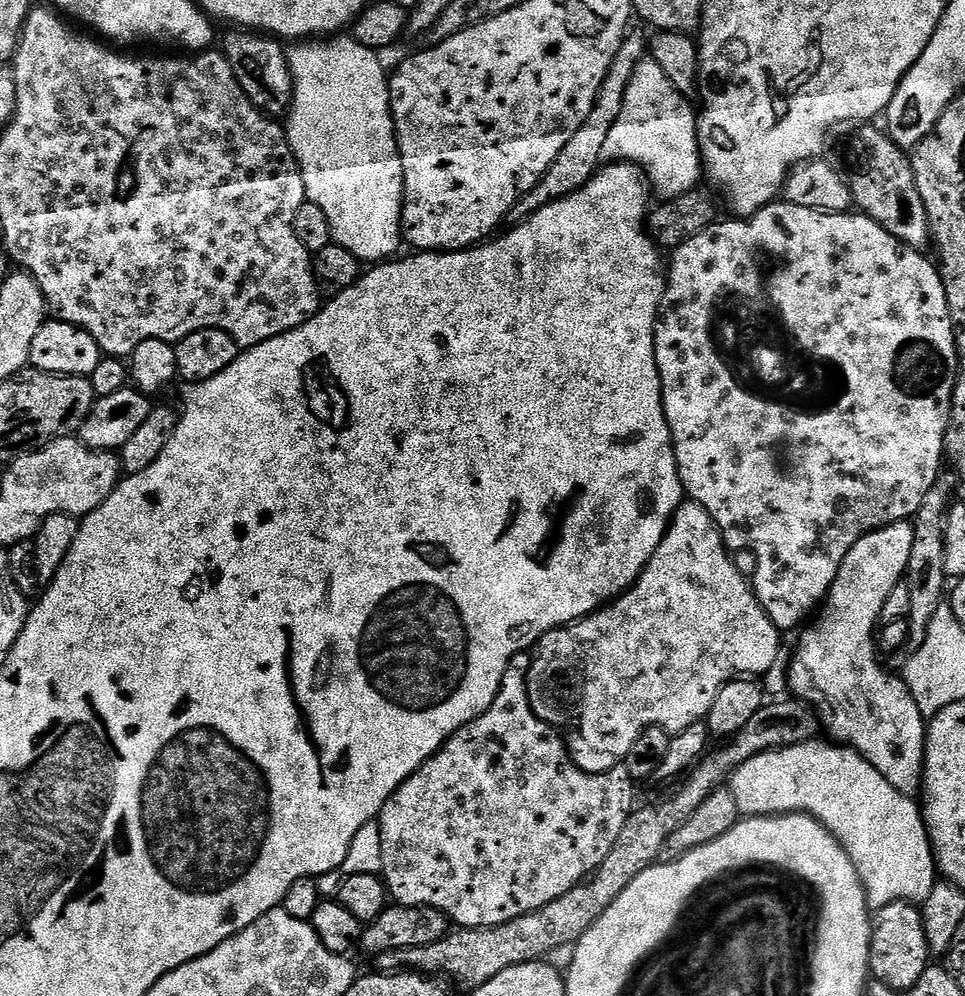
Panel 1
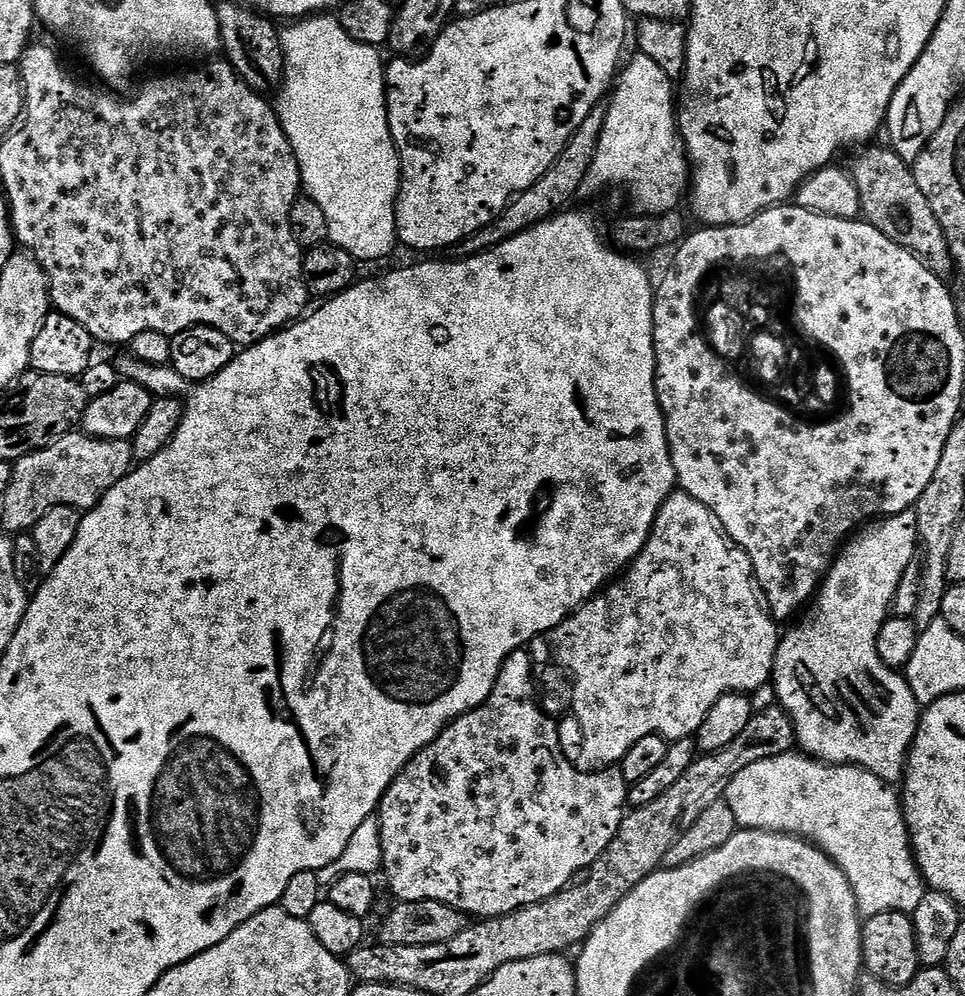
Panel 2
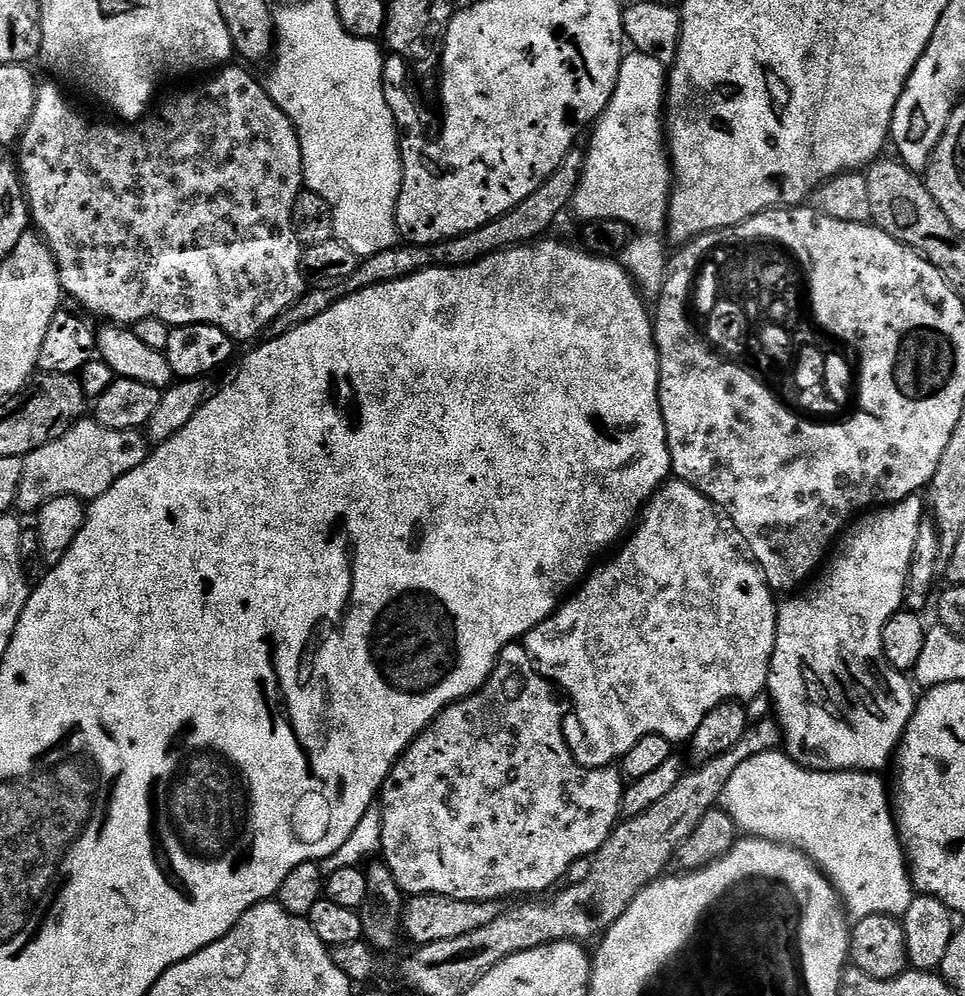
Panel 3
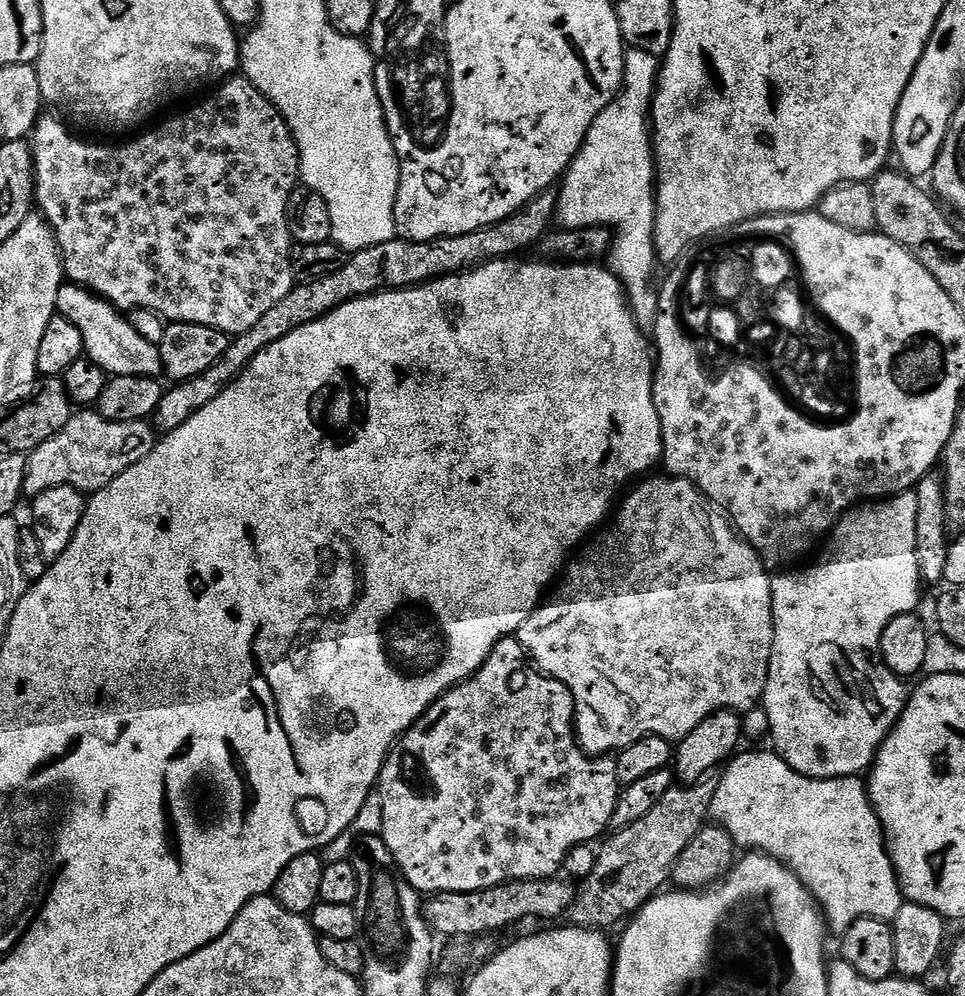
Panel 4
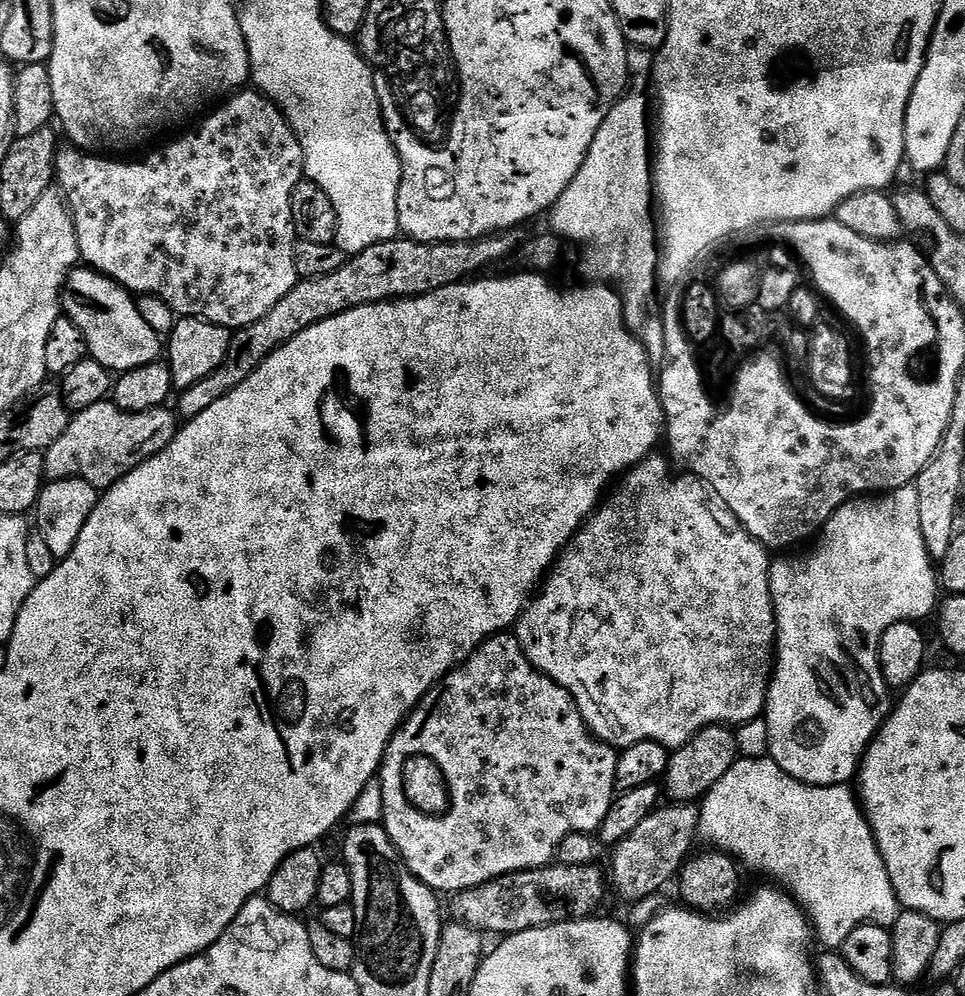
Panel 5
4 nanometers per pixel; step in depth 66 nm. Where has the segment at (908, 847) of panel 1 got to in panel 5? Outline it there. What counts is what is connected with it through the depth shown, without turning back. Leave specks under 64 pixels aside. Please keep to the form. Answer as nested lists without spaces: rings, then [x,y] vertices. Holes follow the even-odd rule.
[[[740,758],[730,766],[730,770],[726,770],[726,774],[722,774],[722,778],[699,805],[699,839],[705,840],[708,843],[705,845],[713,849],[728,853],[745,869],[753,868],[756,872],[765,872],[781,880],[776,882],[791,893],[815,939],[817,936],[828,950],[839,949],[840,944],[846,942],[846,934],[863,924],[877,924],[891,929],[902,911],[890,882],[890,874],[872,836],[872,828],[864,817],[857,793],[850,789],[842,784],[825,788],[803,784],[790,778],[790,774],[786,774],[786,770],[782,770],[770,758]]]

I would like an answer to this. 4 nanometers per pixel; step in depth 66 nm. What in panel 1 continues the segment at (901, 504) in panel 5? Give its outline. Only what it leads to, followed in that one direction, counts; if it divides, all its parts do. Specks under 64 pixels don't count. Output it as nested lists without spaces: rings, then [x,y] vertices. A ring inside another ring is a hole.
[[[907,520],[874,530],[854,542],[850,554],[846,554],[838,570],[838,578],[834,578],[832,589],[828,591],[828,599],[815,617],[816,624],[809,623],[799,633],[801,636],[796,644],[796,653],[791,653],[788,665],[788,690],[795,699],[804,701],[814,709],[823,731],[825,728],[835,743],[862,754],[862,758],[866,758],[866,762],[870,762],[870,766],[874,766],[874,770],[878,770],[882,778],[894,786],[894,790],[909,798],[916,798],[921,795],[924,783],[926,717],[918,710],[916,697],[903,679],[876,661],[878,644],[874,639],[882,606],[886,606],[890,590],[905,579],[910,562],[910,546],[914,546],[914,530]]]

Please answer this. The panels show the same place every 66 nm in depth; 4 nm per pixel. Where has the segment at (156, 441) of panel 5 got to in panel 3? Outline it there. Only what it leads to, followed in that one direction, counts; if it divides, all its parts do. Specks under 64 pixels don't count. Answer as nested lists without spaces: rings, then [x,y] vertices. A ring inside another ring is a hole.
[[[81,418],[71,430],[62,434],[62,438],[23,457],[22,480],[18,482],[15,507],[35,514],[46,502],[59,496],[76,496],[85,502],[97,500],[102,494],[106,494],[106,490],[110,490],[110,486],[114,486],[114,482],[118,482],[118,478],[122,478],[122,474],[134,470],[134,466],[149,459],[149,456],[150,444],[143,431],[110,430],[97,423],[94,418]]]

